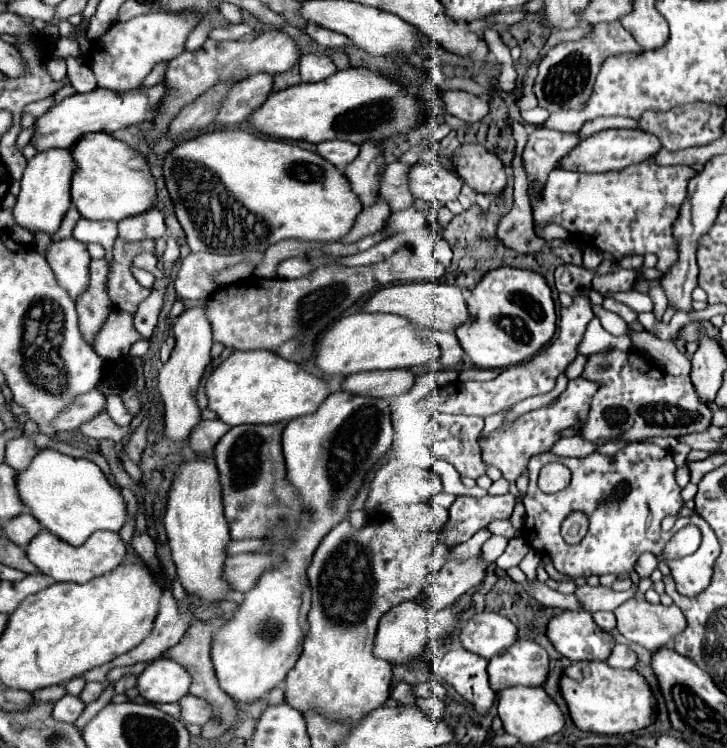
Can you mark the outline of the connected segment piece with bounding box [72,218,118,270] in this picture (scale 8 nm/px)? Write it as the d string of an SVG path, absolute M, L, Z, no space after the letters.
M80 218L78 224L74 226L72 230L72 236L84 244L88 242L96 242L100 246L104 246L106 250L105 258L108 261L109 270L112 265L112 251L114 240L116 240L116 230L118 224L112 222L112 220L102 220L102 222L94 222L94 220L88 220L88 218Z

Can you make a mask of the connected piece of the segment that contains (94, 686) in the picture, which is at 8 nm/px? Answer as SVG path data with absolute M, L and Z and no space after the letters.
M88 682L84 686L84 690L80 692L80 698L84 698L86 704L88 702L94 702L102 694L102 690L104 690L104 684L100 684L100 682Z

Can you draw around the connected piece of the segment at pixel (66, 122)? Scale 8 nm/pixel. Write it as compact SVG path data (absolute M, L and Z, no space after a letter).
M156 84L152 88L136 88L132 92L108 92L106 88L96 88L88 94L74 94L60 104L52 106L44 116L36 120L36 134L32 142L38 150L48 148L70 148L88 132L116 132L120 128L128 128L132 124L150 122L152 112L156 112L156 104L160 104L160 96L164 96L164 84Z

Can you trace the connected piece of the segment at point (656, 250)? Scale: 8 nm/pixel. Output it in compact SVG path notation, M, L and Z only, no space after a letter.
M652 160L606 174L580 174L554 168L538 192L534 192L534 184L528 188L534 228L542 228L540 224L546 226L546 222L558 224L572 238L592 244L614 258L652 252L658 256L656 270L666 272L676 262L672 224L686 198L688 180L694 174L690 166L658 166Z

